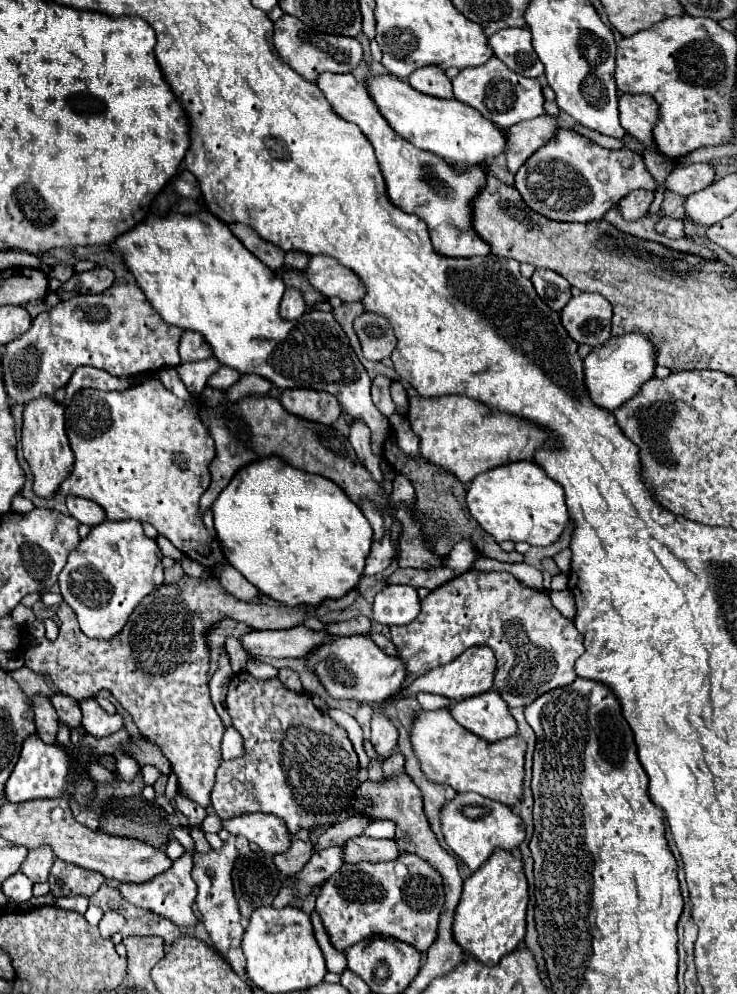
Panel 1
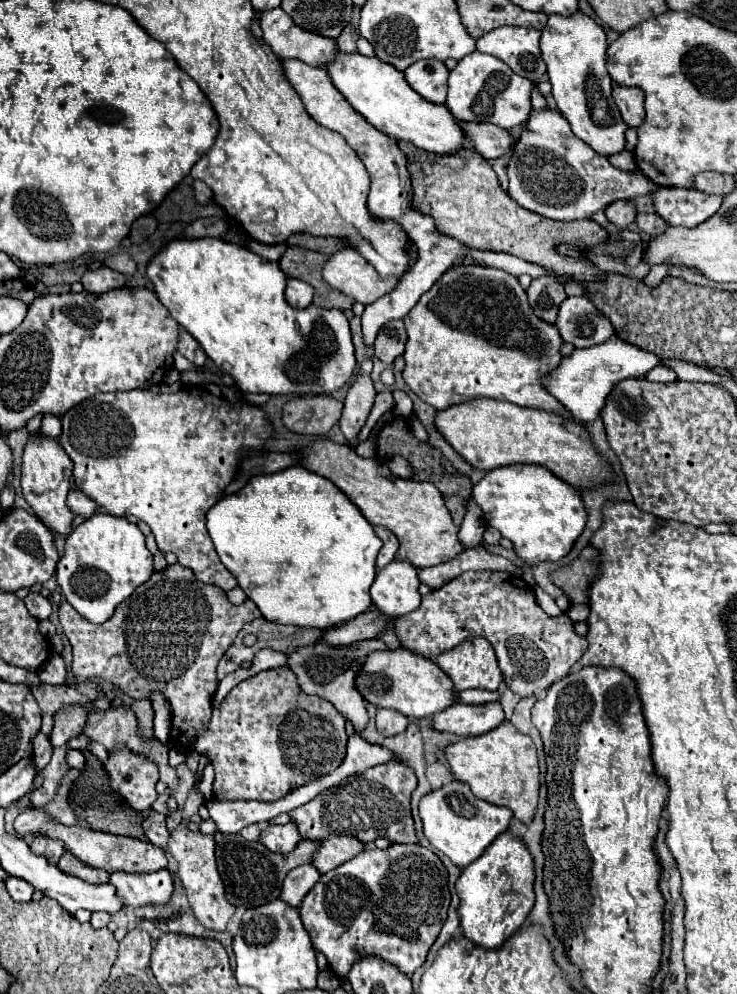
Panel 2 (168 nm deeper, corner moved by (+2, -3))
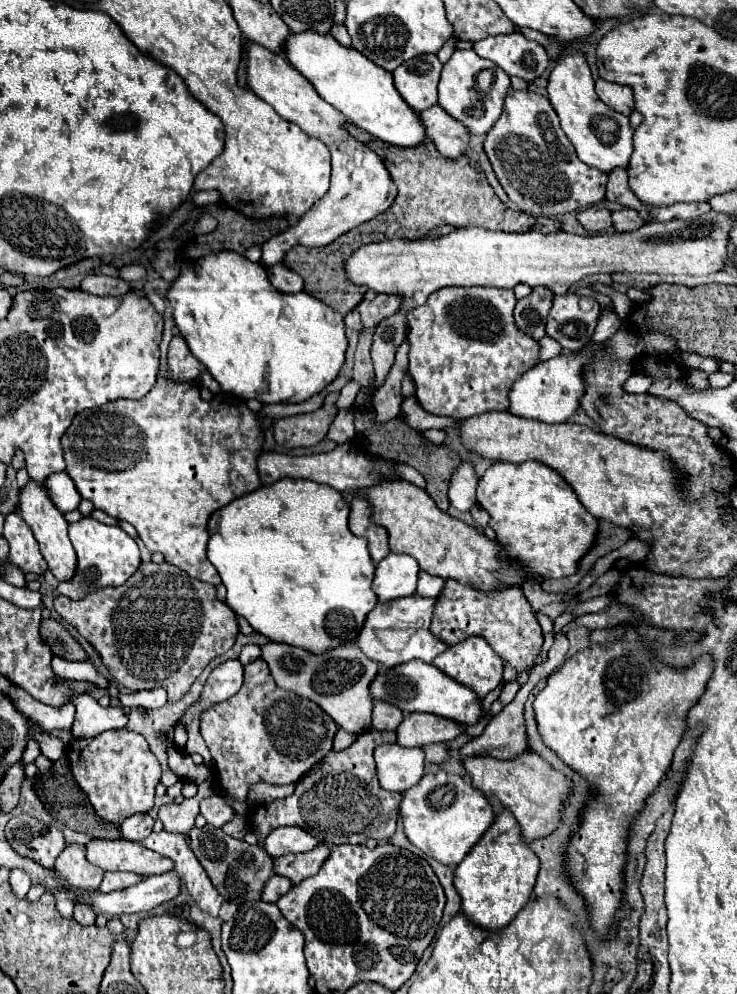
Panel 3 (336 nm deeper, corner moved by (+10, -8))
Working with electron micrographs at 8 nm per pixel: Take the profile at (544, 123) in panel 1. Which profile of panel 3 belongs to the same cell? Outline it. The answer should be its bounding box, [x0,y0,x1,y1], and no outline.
[419,105,469,159]

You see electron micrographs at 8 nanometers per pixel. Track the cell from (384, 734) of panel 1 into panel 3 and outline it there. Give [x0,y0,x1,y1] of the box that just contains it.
[373,701,403,731]

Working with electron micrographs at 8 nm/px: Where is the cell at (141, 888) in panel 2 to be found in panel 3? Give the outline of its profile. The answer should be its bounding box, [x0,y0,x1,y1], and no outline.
[99,873,143,893]

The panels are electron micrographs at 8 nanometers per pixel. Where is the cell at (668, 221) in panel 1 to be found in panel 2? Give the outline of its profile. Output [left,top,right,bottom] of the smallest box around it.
[635,214,669,238]

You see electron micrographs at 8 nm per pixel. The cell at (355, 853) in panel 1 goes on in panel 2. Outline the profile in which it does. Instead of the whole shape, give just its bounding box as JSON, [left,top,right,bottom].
[313,836,365,872]

